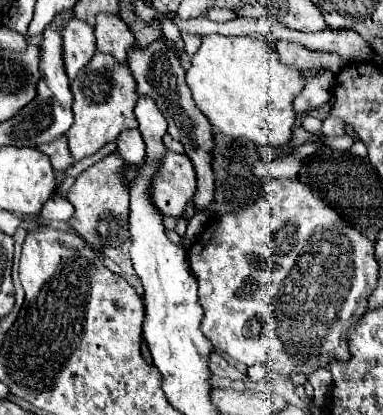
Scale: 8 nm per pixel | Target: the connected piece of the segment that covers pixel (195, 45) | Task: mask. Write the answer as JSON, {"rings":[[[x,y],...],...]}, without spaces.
{"rings":[[[181,33],[181,39],[185,43],[185,53],[189,57],[193,57],[201,45],[201,35],[195,35],[195,33]]]}

